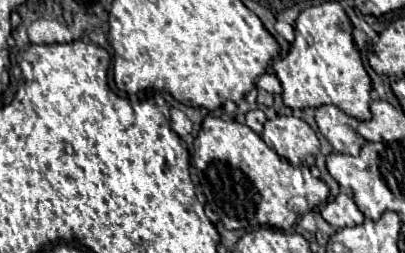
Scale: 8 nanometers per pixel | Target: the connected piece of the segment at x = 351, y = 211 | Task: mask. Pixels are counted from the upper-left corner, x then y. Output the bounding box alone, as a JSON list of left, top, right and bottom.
[320,193,364,229]

